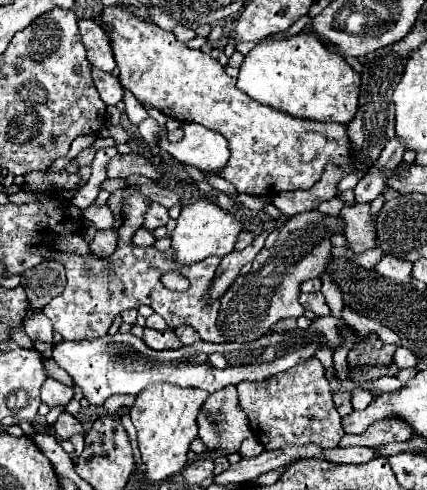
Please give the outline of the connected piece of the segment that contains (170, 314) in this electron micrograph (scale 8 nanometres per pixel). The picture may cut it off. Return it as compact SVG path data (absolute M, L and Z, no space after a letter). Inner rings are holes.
M132 194L124 204L126 220L120 226L120 240L118 248L108 258L96 258L96 256L76 256L68 252L58 252L54 260L62 262L66 268L66 290L58 298L50 300L50 306L44 308L44 314L52 320L54 330L60 332L66 340L94 340L100 336L106 336L110 324L114 318L128 310L138 308L140 304L148 304L156 314L160 314L170 328L176 328L180 324L190 324L198 330L202 340L206 342L224 342L224 338L218 334L216 328L216 314L218 314L218 300L214 304L204 304L204 296L208 294L210 282L214 278L216 266L220 264L220 258L206 258L192 266L182 266L174 262L172 252L158 252L154 248L138 248L132 244L132 236L136 232L136 226L142 226L144 214L148 208L148 202L142 194ZM166 272L180 272L188 278L190 288L186 292L168 290L160 276Z

